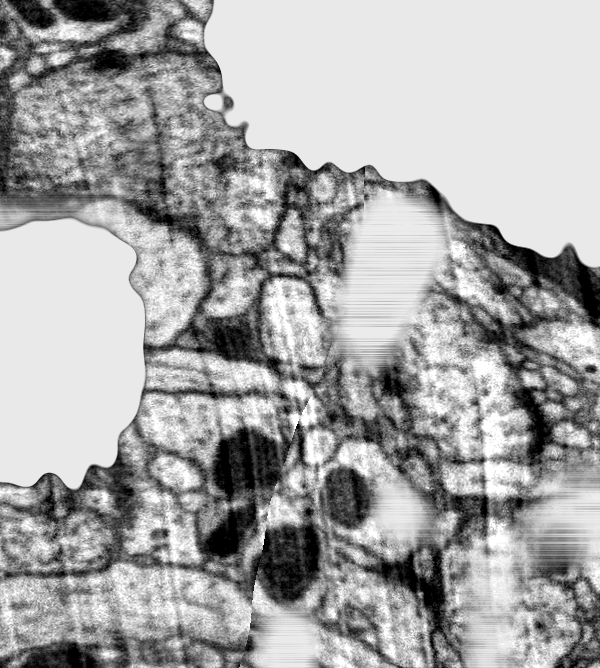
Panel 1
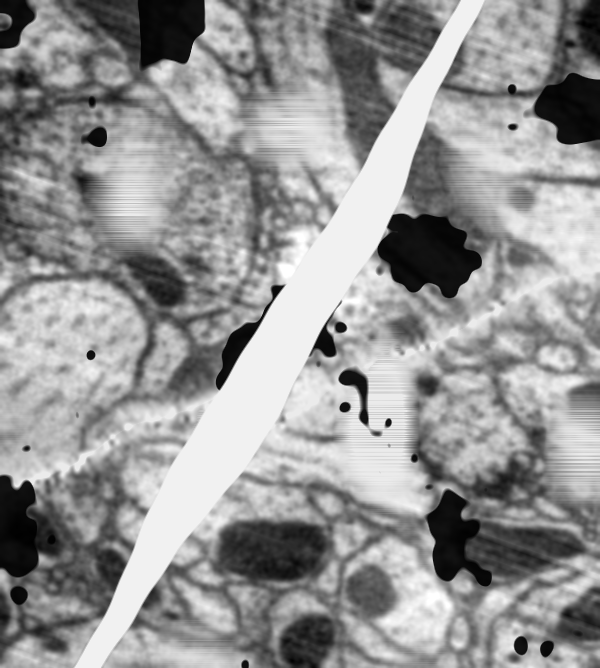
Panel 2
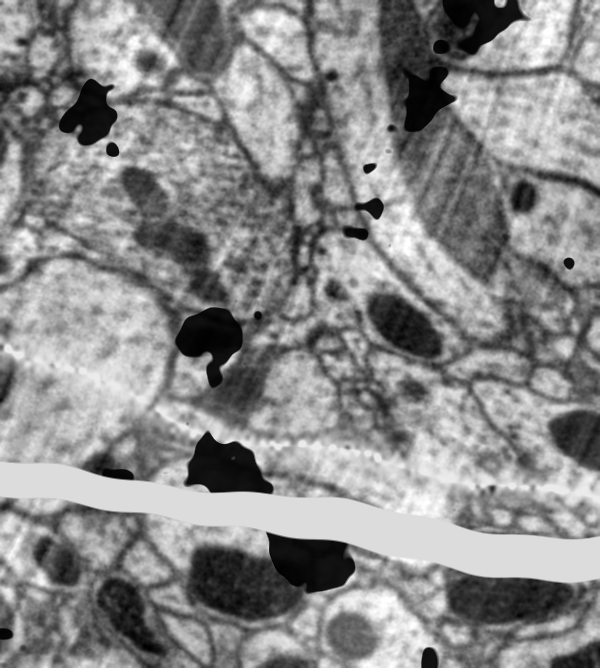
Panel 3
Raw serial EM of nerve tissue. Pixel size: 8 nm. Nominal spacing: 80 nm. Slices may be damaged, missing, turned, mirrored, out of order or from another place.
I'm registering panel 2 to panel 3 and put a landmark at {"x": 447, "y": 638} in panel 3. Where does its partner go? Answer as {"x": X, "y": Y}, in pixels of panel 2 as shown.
{"x": 457, "y": 595}

